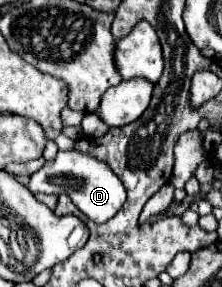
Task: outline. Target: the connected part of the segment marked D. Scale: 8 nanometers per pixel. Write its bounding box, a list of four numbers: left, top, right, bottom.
[29,149,125,223]

